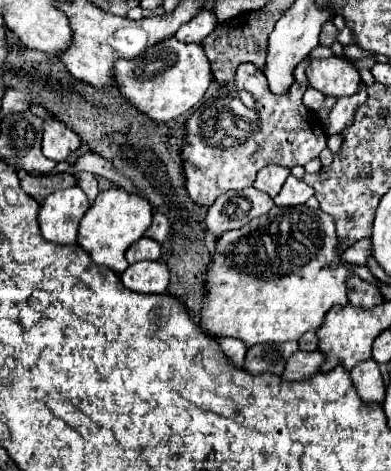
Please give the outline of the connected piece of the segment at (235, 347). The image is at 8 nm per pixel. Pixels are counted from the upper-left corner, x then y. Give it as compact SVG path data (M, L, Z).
M218 338L216 342L218 342L220 350L224 352L224 356L226 356L236 368L242 368L244 354L246 354L246 346L242 346L242 342L238 342L236 338Z

